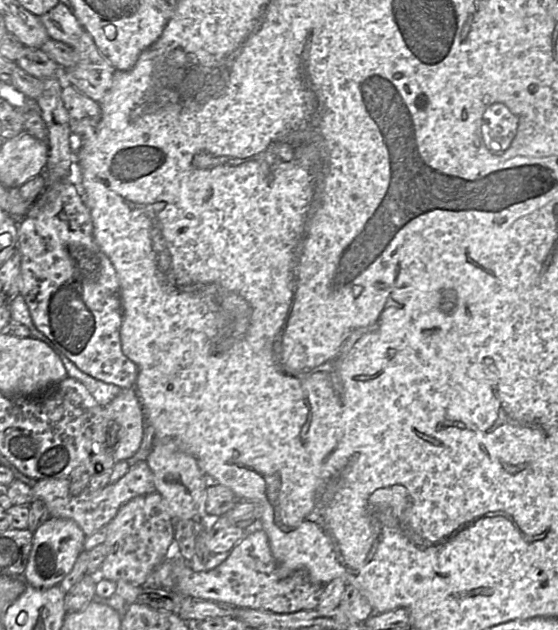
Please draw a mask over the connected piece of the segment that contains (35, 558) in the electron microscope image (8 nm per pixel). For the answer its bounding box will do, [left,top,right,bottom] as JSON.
[24,517,85,589]

